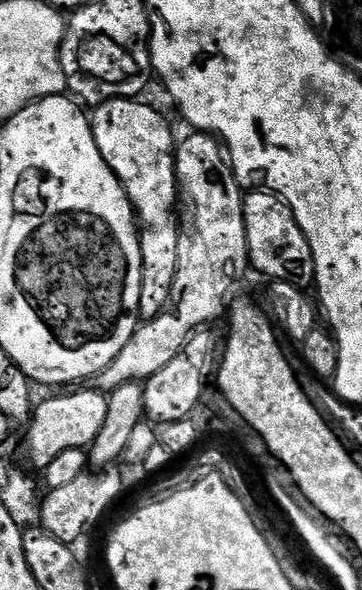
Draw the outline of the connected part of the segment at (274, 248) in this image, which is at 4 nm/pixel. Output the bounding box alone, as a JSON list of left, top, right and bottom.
[243,190,317,290]

